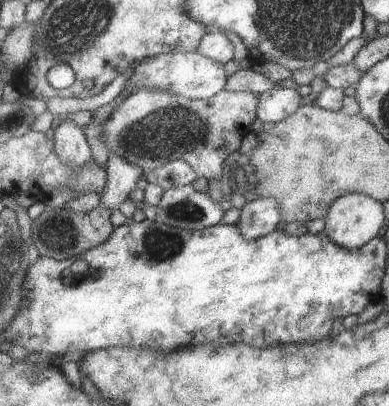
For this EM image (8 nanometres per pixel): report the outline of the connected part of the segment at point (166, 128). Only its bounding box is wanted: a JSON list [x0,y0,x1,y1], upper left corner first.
[103,90,262,182]

